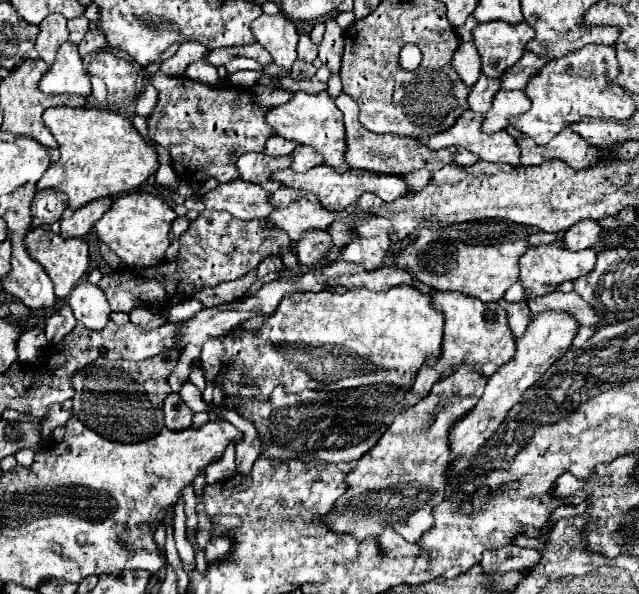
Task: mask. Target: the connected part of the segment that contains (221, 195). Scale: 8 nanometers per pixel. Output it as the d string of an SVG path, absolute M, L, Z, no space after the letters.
M235 178L219 184L199 200L207 210L225 210L239 220L255 220L267 218L273 212L273 206L267 202L267 198L269 192L265 192L261 186Z

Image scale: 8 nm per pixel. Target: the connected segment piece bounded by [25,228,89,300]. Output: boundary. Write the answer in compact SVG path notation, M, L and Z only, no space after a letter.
M33 228L25 236L25 248L27 248L29 256L45 268L45 272L49 274L49 278L55 284L55 294L61 300L67 298L71 288L85 276L85 272L89 268L89 246L81 238L67 238L65 240L59 234L53 234L51 230Z

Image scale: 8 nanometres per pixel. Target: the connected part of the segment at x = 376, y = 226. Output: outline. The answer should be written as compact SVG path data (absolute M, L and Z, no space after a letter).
M355 216L355 232L357 236L353 236L353 240L341 248L341 260L345 262L355 262L361 264L365 270L375 270L381 266L387 250L389 250L389 232L391 232L391 222L387 222L381 216Z

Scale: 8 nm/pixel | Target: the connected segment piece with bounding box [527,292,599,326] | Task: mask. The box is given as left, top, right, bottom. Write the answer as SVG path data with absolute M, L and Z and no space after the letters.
M551 292L545 296L537 296L527 300L527 306L531 310L529 322L533 322L539 314L547 312L547 310L559 310L559 312L567 312L571 314L575 320L579 320L579 324L585 326L593 326L599 322L599 316L595 314L595 310L591 306L587 306L587 302L583 298L579 298L575 292Z

